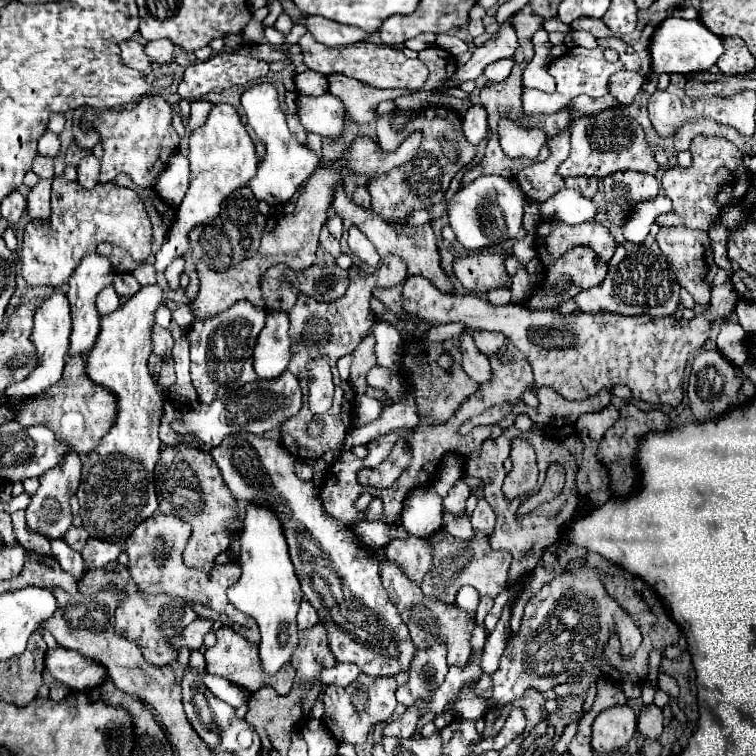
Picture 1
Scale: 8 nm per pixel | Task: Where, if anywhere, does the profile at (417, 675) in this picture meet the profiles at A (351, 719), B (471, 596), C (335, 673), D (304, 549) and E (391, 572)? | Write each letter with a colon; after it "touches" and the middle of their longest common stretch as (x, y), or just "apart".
A: touches (400, 685)
B: apart
C: apart
D: touches (411, 658)
E: touches (445, 647)

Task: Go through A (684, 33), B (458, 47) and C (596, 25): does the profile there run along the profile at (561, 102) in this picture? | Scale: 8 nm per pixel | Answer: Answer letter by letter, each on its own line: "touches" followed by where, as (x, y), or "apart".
A: touches (650, 60)
B: apart
C: touches (605, 37)

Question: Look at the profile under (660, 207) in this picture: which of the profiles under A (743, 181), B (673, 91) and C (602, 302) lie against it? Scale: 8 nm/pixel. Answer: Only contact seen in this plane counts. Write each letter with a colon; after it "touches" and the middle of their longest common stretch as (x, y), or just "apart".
A: touches (671, 203)
B: apart
C: touches (637, 242)

